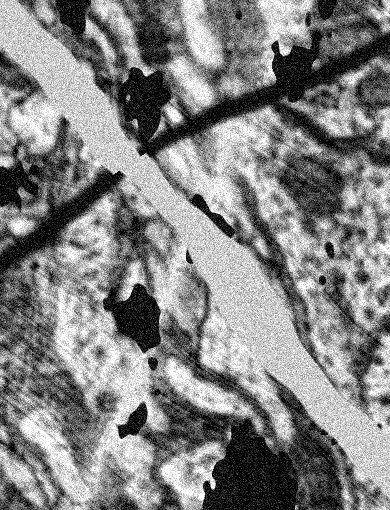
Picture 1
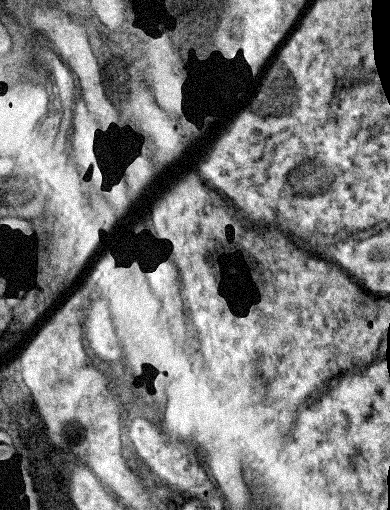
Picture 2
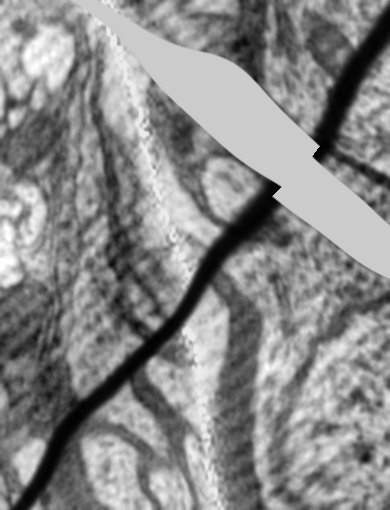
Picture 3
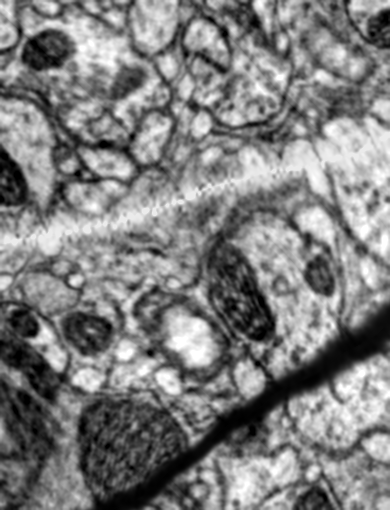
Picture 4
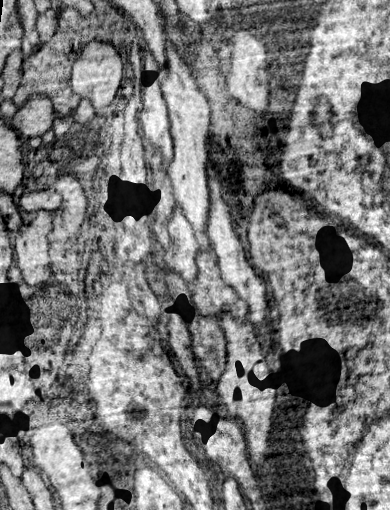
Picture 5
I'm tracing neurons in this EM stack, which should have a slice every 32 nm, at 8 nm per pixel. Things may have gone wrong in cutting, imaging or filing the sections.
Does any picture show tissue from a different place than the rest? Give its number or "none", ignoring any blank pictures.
4

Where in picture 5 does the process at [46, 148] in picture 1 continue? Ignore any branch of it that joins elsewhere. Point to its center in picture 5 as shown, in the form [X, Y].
[99, 72]

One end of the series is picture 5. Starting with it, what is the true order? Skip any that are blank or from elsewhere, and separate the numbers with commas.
5, 3, 2, 1

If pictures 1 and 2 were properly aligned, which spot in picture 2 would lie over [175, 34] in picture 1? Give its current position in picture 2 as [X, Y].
[138, 72]

